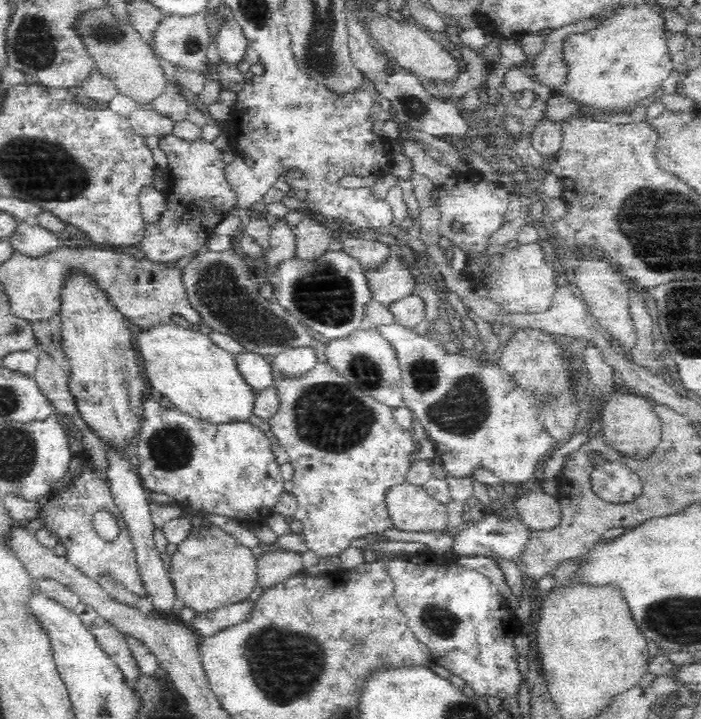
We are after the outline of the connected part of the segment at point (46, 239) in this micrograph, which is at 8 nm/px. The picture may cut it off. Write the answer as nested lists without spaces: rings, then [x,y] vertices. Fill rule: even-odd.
[[[24,220],[17,224],[14,234],[9,239],[15,251],[31,257],[48,254],[60,244],[56,240],[56,234],[40,225],[28,225]]]

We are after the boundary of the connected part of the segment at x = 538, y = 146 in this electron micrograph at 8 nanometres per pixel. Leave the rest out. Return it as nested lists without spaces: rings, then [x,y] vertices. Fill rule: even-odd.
[[[542,117],[535,125],[532,146],[545,157],[546,162],[551,162],[562,149],[564,120],[548,120]]]

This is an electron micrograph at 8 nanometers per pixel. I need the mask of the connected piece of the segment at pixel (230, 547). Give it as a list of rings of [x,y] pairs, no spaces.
[[[216,526],[193,527],[177,546],[168,569],[178,601],[196,613],[246,600],[258,585],[258,558],[238,538]]]

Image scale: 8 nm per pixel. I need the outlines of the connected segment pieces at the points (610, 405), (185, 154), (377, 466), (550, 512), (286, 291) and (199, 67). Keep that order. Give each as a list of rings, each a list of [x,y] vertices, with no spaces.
[[[614,393],[602,404],[602,431],[604,442],[616,453],[633,459],[644,459],[652,454],[661,441],[664,429],[654,411],[655,403],[646,397]]]
[[[174,133],[159,140],[159,148],[167,155],[172,185],[166,191],[166,210],[158,224],[147,224],[140,245],[146,259],[156,262],[176,262],[192,252],[207,250],[208,237],[214,234],[216,224],[236,207],[232,189],[226,182],[222,151],[204,139],[186,140]]]
[[[317,362],[309,376],[295,380],[284,379],[284,375],[276,371],[274,365],[272,366],[274,386],[279,390],[281,406],[279,412],[275,416],[272,416],[272,418],[266,420],[266,422],[268,422],[271,427],[269,434],[273,435],[276,440],[279,441],[289,455],[289,462],[293,464],[294,488],[292,494],[297,500],[297,511],[293,516],[303,524],[301,535],[304,537],[309,550],[317,554],[320,559],[325,559],[329,556],[339,556],[343,550],[346,550],[346,548],[350,546],[350,542],[352,542],[354,538],[362,538],[366,536],[366,534],[379,534],[380,532],[384,532],[384,530],[388,530],[388,528],[393,528],[392,519],[386,509],[385,493],[388,492],[388,488],[392,488],[393,485],[406,482],[406,474],[412,464],[414,464],[414,454],[416,454],[419,448],[415,438],[412,437],[412,433],[400,428],[400,424],[395,417],[395,410],[373,399],[364,391],[360,390],[356,384],[350,383],[344,376],[341,376],[334,368],[330,367],[327,362]]]
[[[538,487],[516,498],[519,519],[530,529],[551,529],[561,519],[561,506],[556,496],[551,496]]]
[[[326,250],[323,255],[312,260],[302,259],[296,255],[288,257],[275,266],[271,283],[274,285],[274,300],[293,314],[304,326],[309,327],[312,332],[316,331],[328,340],[344,338],[358,329],[367,304],[373,299],[363,265],[344,250]]]
[[[198,12],[192,16],[170,15],[162,18],[154,29],[151,47],[161,60],[169,62],[174,68],[186,70],[206,71],[208,59],[206,52],[210,48],[210,28],[206,22],[208,12]]]

